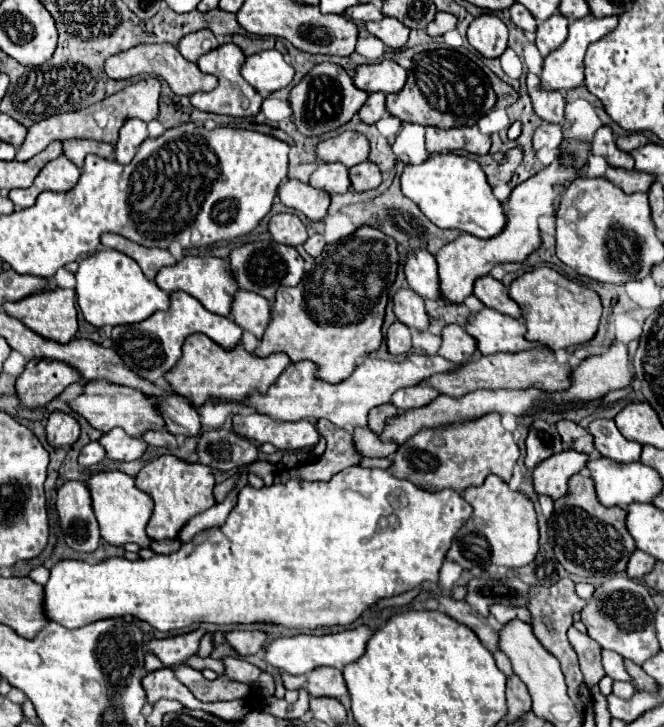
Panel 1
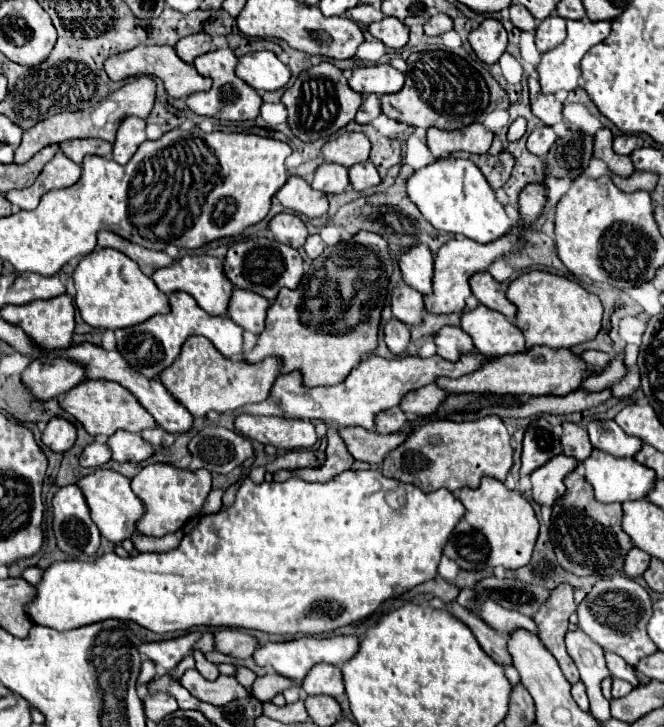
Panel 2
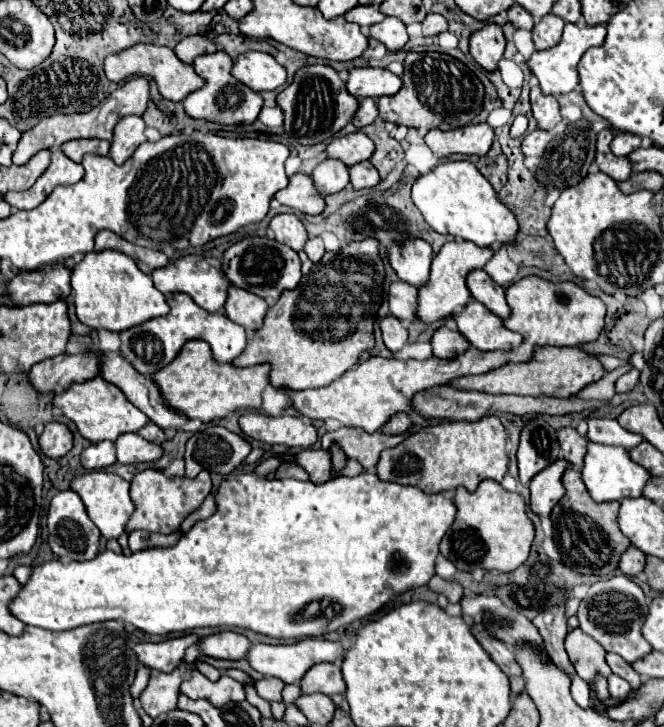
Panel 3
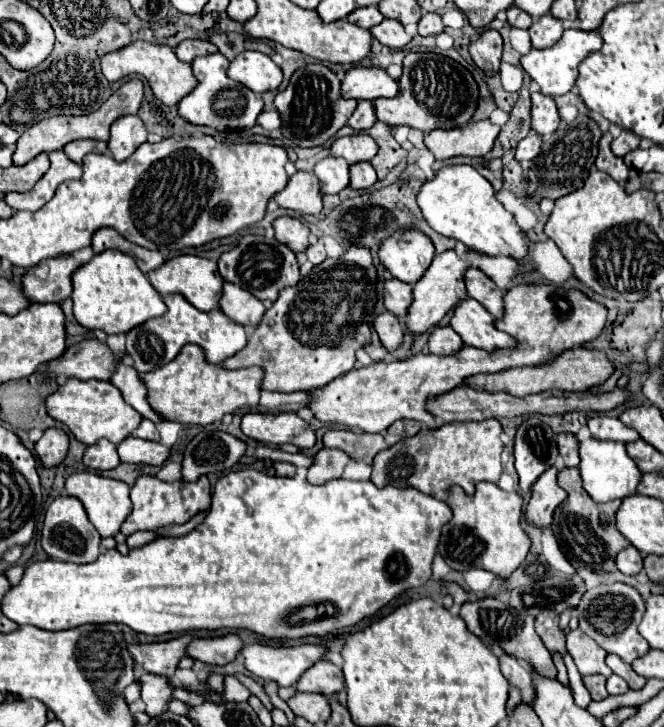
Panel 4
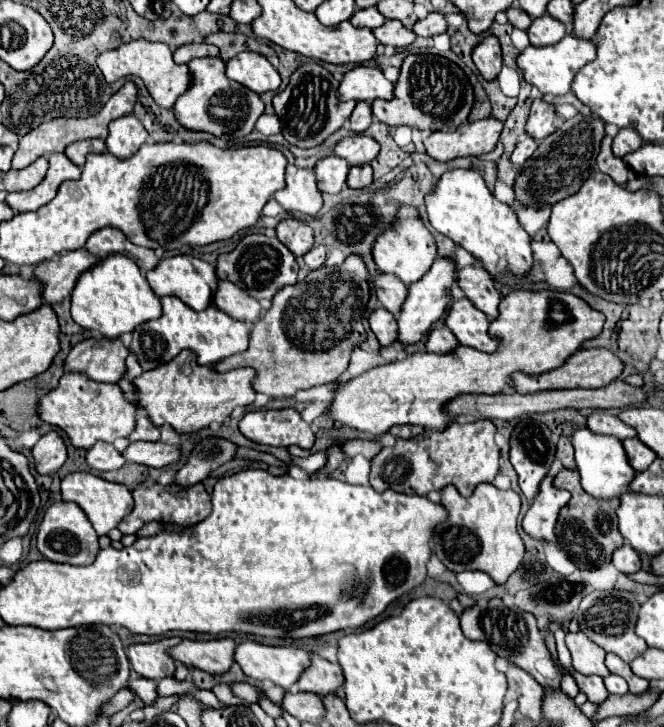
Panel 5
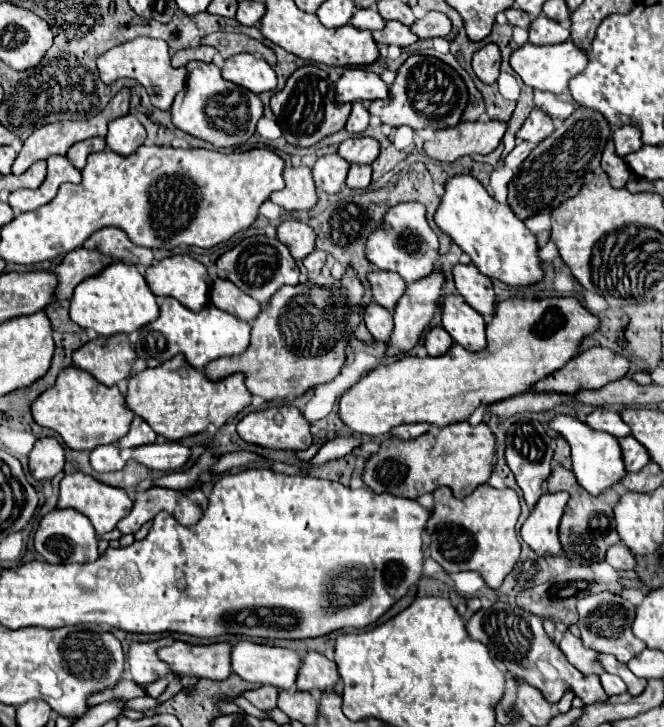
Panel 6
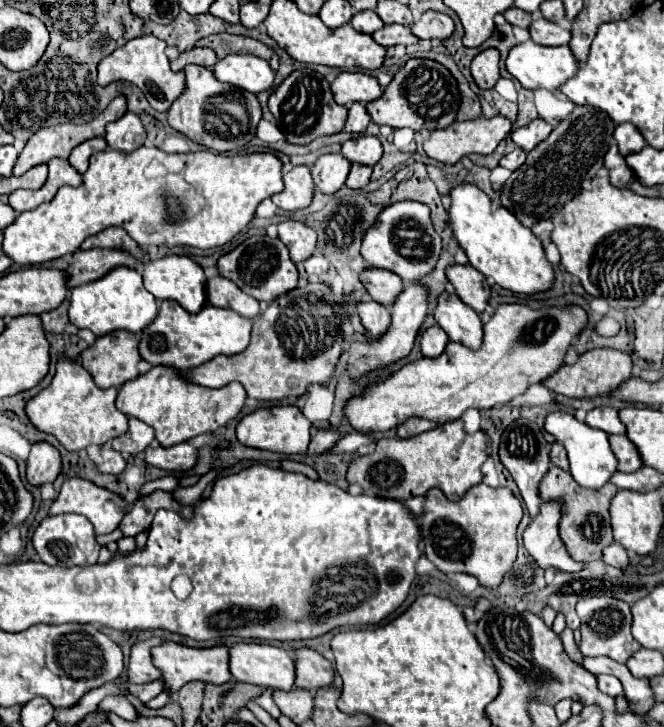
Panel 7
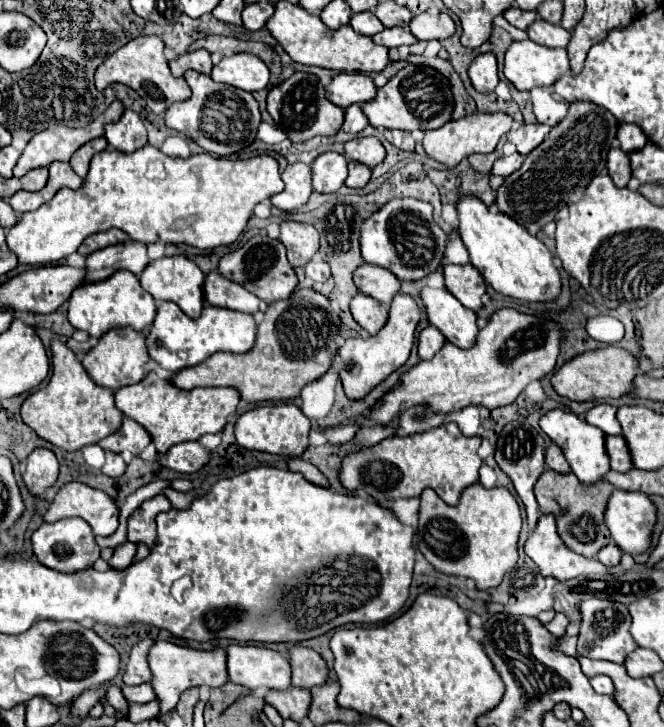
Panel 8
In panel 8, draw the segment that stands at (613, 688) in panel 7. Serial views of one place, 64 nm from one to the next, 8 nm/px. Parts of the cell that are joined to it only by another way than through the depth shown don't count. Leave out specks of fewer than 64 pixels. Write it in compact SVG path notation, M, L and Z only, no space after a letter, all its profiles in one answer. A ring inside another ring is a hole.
M592 676L590 678L590 684L592 688L598 692L598 694L612 694L612 680L608 676Z

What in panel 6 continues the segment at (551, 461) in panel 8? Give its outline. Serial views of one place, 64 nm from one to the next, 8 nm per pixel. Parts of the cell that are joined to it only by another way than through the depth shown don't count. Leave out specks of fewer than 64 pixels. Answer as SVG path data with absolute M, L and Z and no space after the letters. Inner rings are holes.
M556 438L554 460L556 460L558 464L562 464L564 468L572 468L572 462L570 462L570 452L568 452L568 444L564 444L564 440L560 440L560 438Z

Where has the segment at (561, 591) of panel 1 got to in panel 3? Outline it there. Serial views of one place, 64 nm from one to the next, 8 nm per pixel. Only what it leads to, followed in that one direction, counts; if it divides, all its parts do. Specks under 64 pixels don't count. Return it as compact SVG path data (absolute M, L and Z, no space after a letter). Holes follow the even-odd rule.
M564 604L556 608L546 608L540 612L534 620L534 626L538 628L540 636L544 638L546 652L552 658L552 662L562 668L568 676L574 674L574 666L568 660L568 654L564 650L564 638L566 638L566 618L564 618Z

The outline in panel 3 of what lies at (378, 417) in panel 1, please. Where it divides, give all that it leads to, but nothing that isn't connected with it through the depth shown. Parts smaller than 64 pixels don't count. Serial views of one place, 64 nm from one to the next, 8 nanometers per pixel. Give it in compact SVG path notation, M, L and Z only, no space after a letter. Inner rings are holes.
M392 416L392 420L388 420L388 424L382 428L384 434L406 434L410 428L414 426L414 420L410 416Z

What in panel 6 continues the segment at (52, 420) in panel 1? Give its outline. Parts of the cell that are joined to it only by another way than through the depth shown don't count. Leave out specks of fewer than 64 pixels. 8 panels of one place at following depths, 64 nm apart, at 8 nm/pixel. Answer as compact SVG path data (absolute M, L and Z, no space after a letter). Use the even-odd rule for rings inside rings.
M52 436L40 438L28 458L28 468L36 480L52 480L64 466L64 448Z

